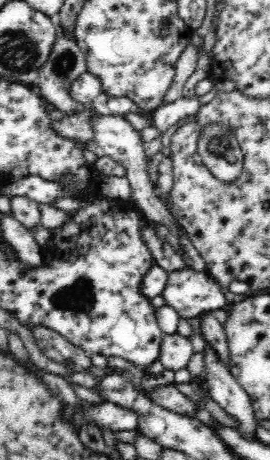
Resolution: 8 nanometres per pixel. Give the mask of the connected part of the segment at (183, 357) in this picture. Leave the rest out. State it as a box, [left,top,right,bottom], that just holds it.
[158,333,193,372]

